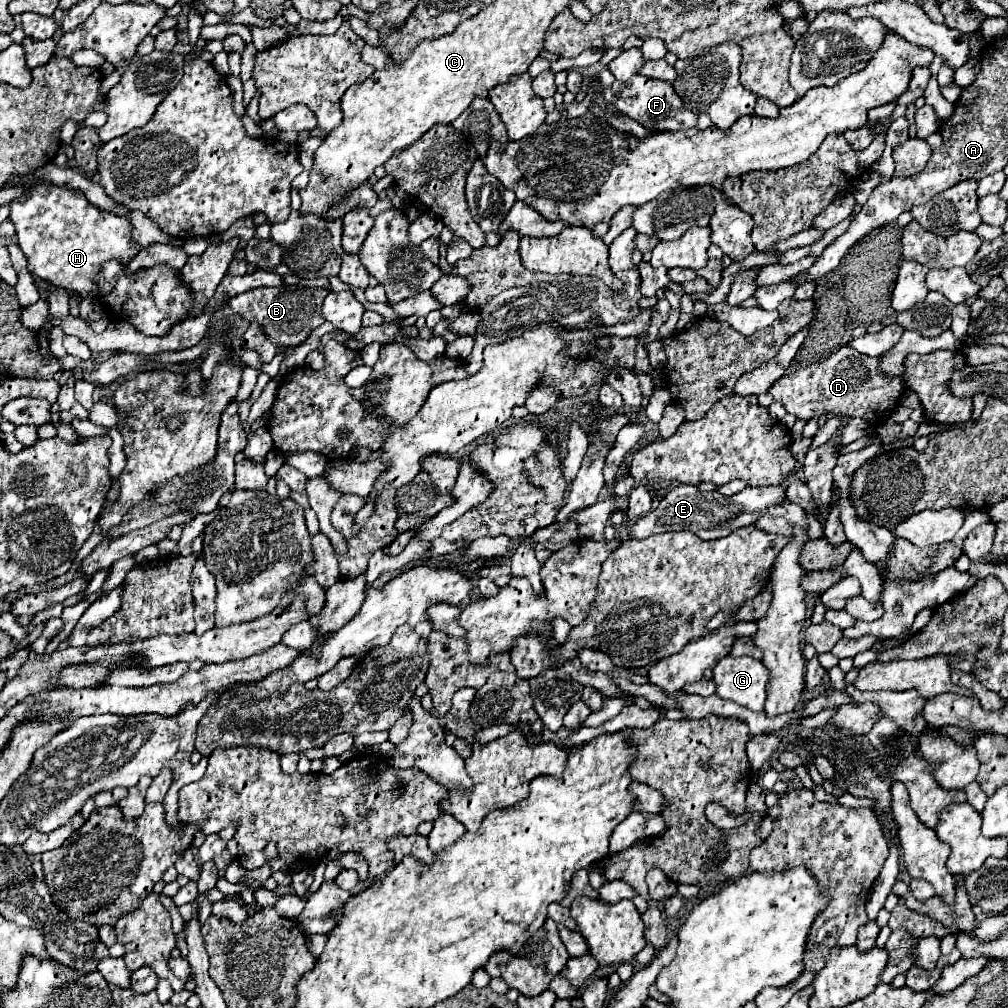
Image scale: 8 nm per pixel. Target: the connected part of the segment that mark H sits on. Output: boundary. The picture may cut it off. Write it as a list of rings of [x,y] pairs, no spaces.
[[[41,182],[31,188],[25,200],[15,200],[9,208],[9,220],[13,220],[19,246],[29,260],[27,272],[59,288],[79,292],[83,298],[97,296],[99,284],[95,278],[103,262],[119,260],[127,264],[129,258],[135,256],[129,242],[129,220],[93,206],[81,190]]]

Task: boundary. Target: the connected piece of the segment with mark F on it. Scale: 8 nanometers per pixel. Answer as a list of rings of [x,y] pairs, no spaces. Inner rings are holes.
[[[635,74],[627,82],[615,82],[611,88],[605,88],[603,98],[609,104],[615,104],[619,112],[627,114],[629,118],[637,120],[639,124],[643,124],[651,130],[677,132],[677,130],[687,130],[687,128],[697,126],[697,114],[691,110],[685,110],[683,100],[675,94],[675,88],[669,82],[659,82],[659,80]]]

